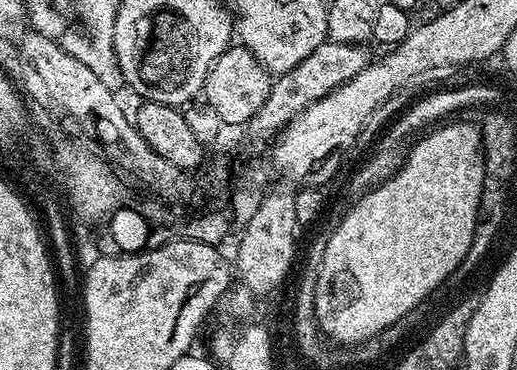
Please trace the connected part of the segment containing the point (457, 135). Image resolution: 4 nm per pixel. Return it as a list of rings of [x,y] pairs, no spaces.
[[[456,120],[456,125],[444,124],[435,127],[426,135],[420,137],[419,142],[411,149],[411,154],[405,159],[402,167],[393,174],[388,181],[382,181],[369,193],[363,194],[358,201],[350,206],[351,210],[344,212],[339,221],[339,226],[333,231],[332,237],[325,247],[323,258],[318,261],[319,274],[316,283],[316,319],[319,330],[327,339],[336,337],[344,341],[344,346],[355,347],[360,342],[365,342],[370,337],[376,336],[383,328],[396,323],[402,317],[414,314],[414,309],[438,287],[445,279],[453,278],[454,271],[465,260],[470,244],[473,243],[477,215],[475,201],[479,201],[479,141],[475,141],[475,129],[466,129],[465,120]]]

